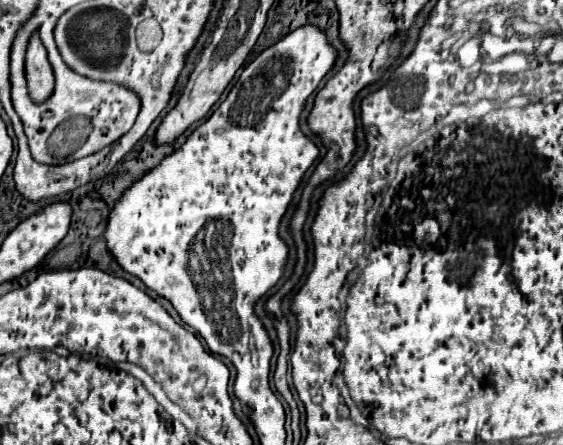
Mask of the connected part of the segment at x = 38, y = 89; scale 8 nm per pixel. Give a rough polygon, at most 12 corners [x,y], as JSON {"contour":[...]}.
{"contour":[[36,35],[28,45],[32,99],[52,93],[52,67]]}

